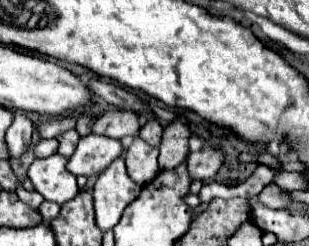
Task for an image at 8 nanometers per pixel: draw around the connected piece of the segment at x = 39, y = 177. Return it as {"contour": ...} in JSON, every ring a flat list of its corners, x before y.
{"contour":[[59,153,45,159,35,159,29,167,29,179,47,201,59,205,79,193,77,177,67,171,67,157]]}

